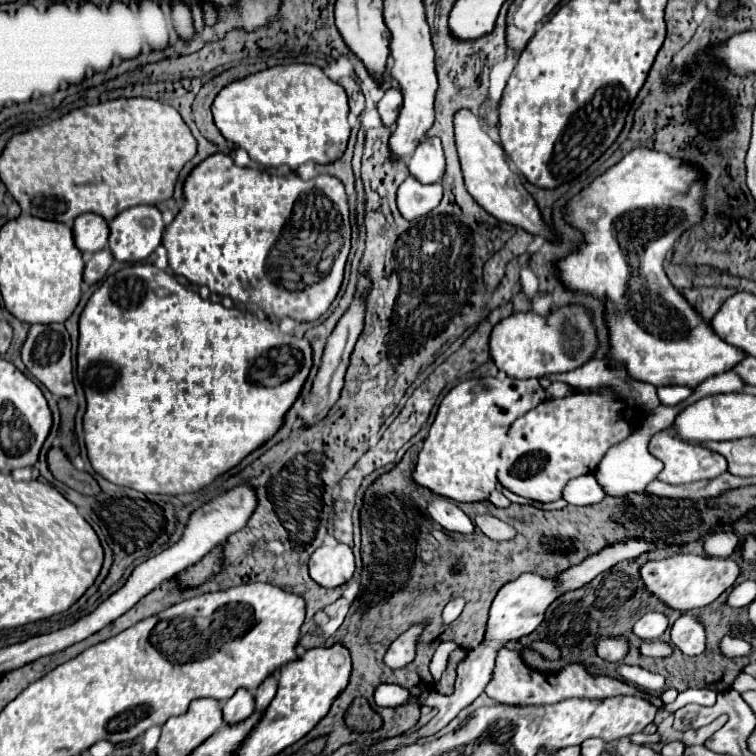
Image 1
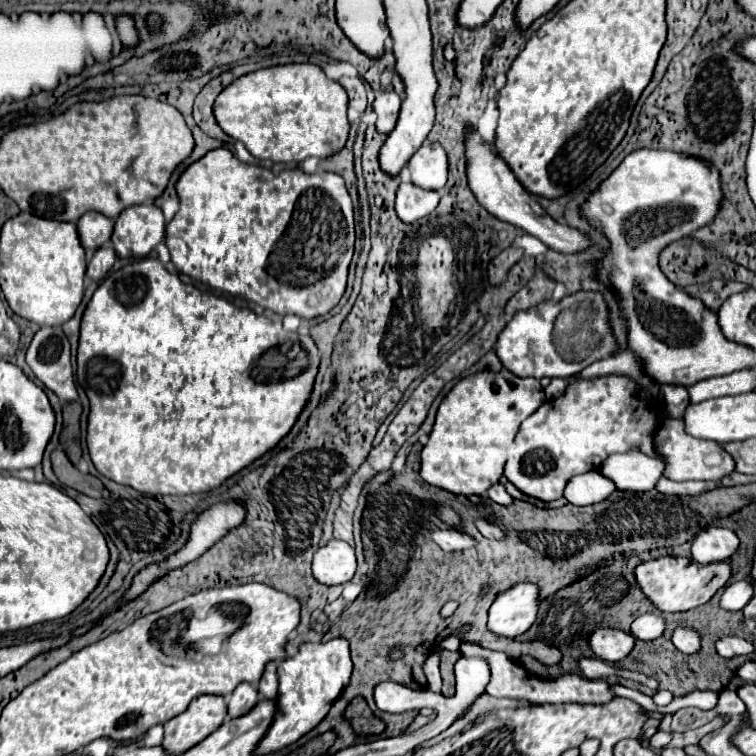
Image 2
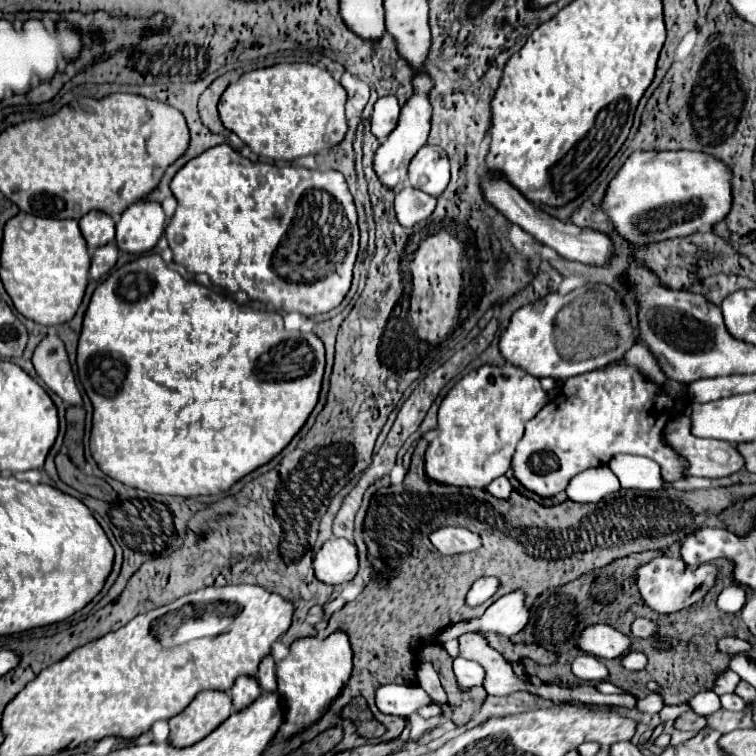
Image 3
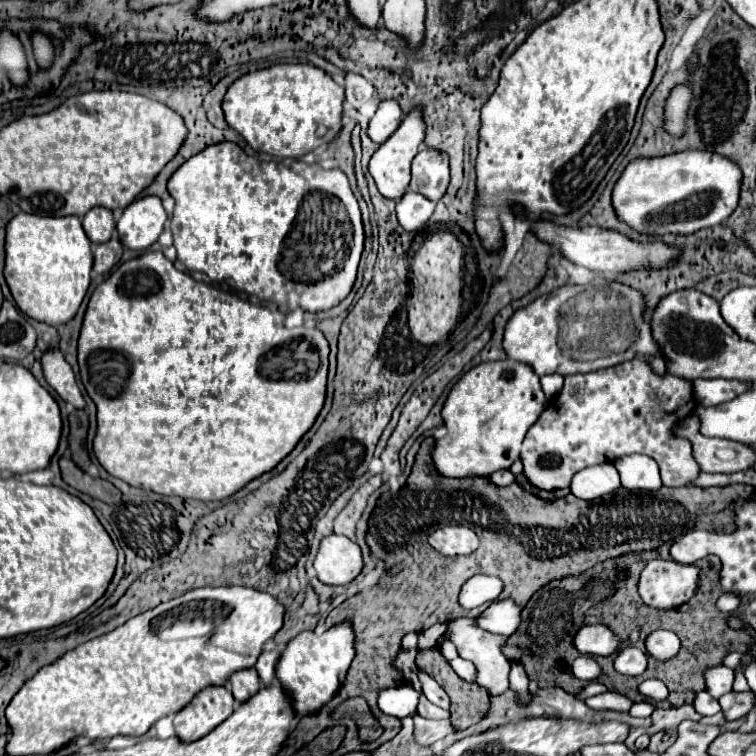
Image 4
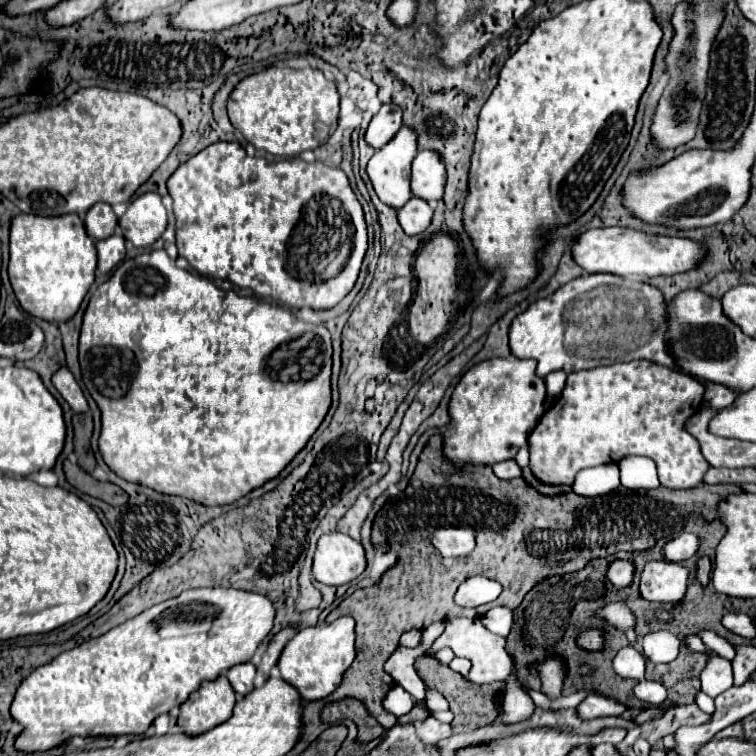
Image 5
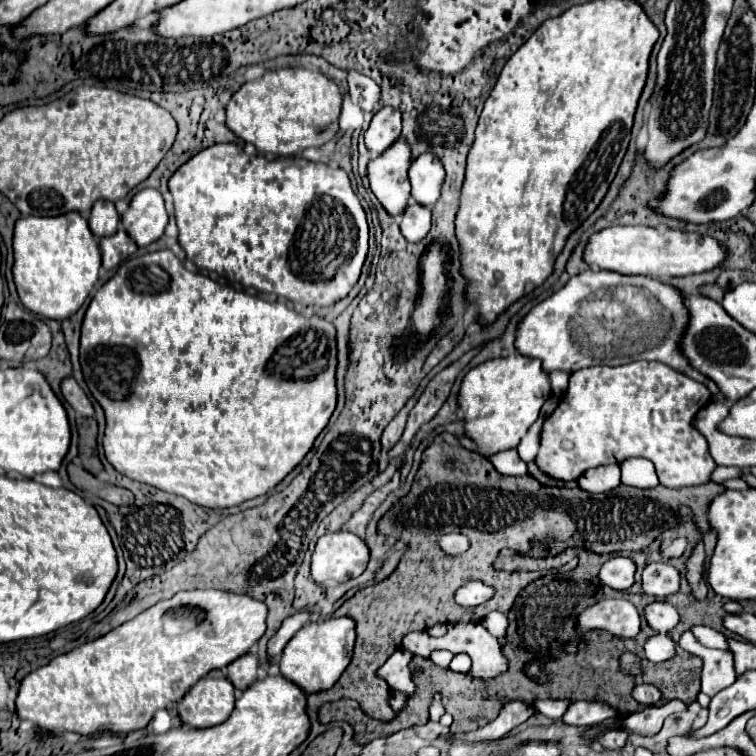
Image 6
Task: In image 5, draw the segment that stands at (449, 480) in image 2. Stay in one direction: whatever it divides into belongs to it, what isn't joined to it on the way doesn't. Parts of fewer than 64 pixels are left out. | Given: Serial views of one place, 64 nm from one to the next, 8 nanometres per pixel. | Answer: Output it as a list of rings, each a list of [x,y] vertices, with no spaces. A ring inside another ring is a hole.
[[[516,356],[508,358],[490,358],[472,366],[454,388],[450,400],[450,418],[452,432],[444,442],[444,452],[452,464],[496,464],[506,458],[514,458],[520,446],[528,440],[530,432],[542,418],[542,404],[546,400],[546,382],[536,374],[536,360],[520,360]]]

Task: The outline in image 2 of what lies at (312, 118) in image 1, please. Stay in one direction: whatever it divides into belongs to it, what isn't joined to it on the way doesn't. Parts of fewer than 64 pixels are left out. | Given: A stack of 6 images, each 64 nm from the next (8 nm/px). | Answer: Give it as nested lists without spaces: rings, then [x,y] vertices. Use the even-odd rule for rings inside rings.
[[[284,64],[250,72],[232,82],[216,98],[214,112],[220,128],[244,142],[258,160],[300,162],[308,156],[326,158],[348,138],[348,94],[316,64]]]

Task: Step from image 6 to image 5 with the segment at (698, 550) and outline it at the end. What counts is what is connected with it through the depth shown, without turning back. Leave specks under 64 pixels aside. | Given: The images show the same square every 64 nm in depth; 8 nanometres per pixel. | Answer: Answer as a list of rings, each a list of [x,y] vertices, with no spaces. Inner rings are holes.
[[[704,556],[697,561],[696,566],[696,580],[702,584],[702,586],[706,586],[710,582],[710,574],[711,574],[711,560]]]

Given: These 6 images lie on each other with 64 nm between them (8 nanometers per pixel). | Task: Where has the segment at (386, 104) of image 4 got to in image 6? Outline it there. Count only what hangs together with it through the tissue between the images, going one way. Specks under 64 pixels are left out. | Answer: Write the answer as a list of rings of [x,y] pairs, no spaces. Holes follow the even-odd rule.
[[[386,106],[380,112],[374,114],[370,128],[364,132],[364,142],[366,148],[372,152],[372,156],[380,156],[382,152],[386,152],[398,138],[402,132],[402,120],[400,120],[400,112]]]

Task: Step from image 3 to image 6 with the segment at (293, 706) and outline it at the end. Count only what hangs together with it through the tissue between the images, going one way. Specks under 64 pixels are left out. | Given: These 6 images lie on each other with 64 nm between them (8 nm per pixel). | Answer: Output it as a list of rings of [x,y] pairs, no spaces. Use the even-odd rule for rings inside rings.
[[[328,618],[302,626],[280,656],[280,672],[294,684],[298,684],[304,692],[318,692],[324,688],[332,688],[332,684],[340,678],[340,672],[350,662],[350,654],[356,640],[356,622],[352,618]]]

